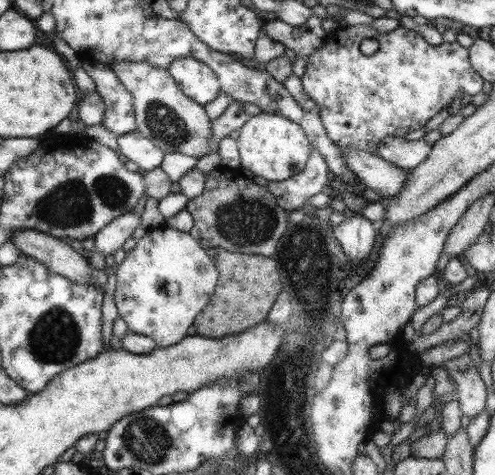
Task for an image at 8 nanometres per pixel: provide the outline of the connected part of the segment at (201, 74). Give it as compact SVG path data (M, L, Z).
M180 57L166 67L179 88L194 102L205 105L220 89L219 79L203 62L192 57Z

